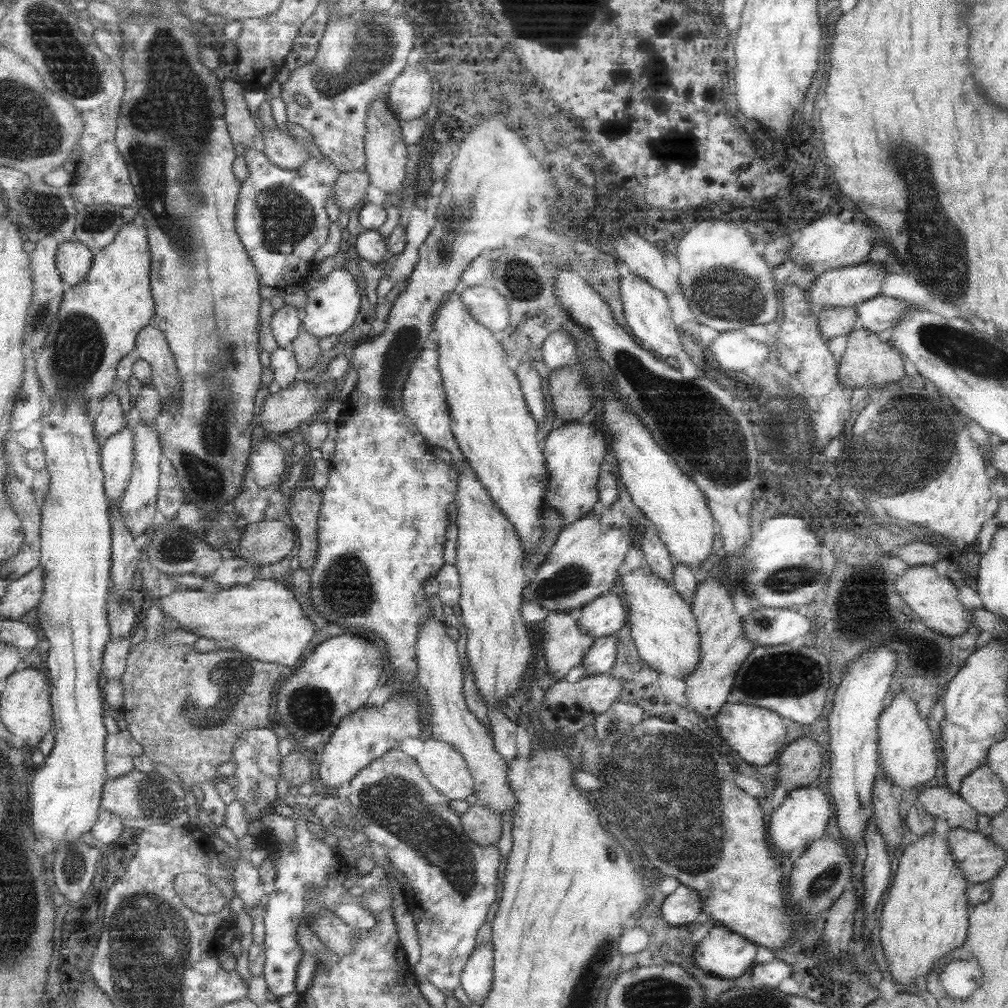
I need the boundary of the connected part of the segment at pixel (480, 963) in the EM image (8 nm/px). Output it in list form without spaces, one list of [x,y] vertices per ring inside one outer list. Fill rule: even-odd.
[[[489,943],[478,944],[473,958],[467,964],[462,979],[462,988],[469,998],[482,1005],[486,1000],[493,981],[493,946]]]

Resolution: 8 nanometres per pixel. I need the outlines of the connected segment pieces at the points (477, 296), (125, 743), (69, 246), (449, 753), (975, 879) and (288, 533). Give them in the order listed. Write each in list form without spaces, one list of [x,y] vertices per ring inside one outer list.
[[[491,283],[465,288],[461,296],[470,314],[494,334],[498,335],[509,325],[509,304]]]
[[[122,725],[119,733],[109,734],[106,744],[108,780],[116,780],[120,776],[136,772],[134,758],[141,758],[144,753],[144,746],[139,744],[132,732],[126,731],[125,726]]]
[[[68,241],[60,245],[57,262],[67,291],[88,279],[95,259],[96,253],[83,242]]]
[[[425,739],[425,749],[416,757],[423,772],[440,793],[451,800],[468,800],[474,794],[474,776],[464,754],[454,745]]]
[[[965,828],[944,829],[944,837],[950,847],[954,862],[962,871],[968,884],[979,884],[992,880],[999,874],[999,870],[1006,862],[1005,852],[994,844],[989,838],[987,831],[966,830]]]
[[[266,519],[247,525],[239,554],[244,561],[255,566],[274,565],[285,560],[288,555],[294,555],[298,550],[298,542],[298,534],[293,525],[279,519]]]

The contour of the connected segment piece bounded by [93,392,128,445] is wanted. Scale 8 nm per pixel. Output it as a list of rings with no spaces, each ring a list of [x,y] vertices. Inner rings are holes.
[[[116,392],[105,396],[101,402],[101,412],[98,418],[94,418],[94,430],[97,432],[97,439],[104,445],[108,439],[119,432],[123,432],[127,426],[127,415],[122,408],[120,396]]]

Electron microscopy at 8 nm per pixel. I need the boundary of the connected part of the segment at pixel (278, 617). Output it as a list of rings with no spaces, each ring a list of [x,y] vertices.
[[[255,579],[248,584],[223,587],[220,592],[206,592],[182,588],[170,596],[159,599],[165,617],[181,624],[182,629],[195,632],[200,637],[213,637],[221,650],[239,650],[249,657],[286,666],[302,666],[306,646],[316,638],[316,624],[306,616],[304,606],[296,598],[296,592],[286,582]]]

